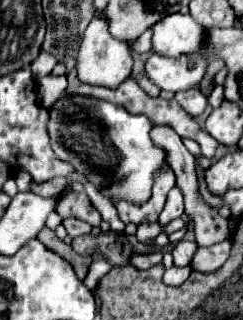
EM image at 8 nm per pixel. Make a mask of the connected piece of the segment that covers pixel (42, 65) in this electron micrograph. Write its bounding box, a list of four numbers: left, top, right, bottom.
[31,50,57,80]

